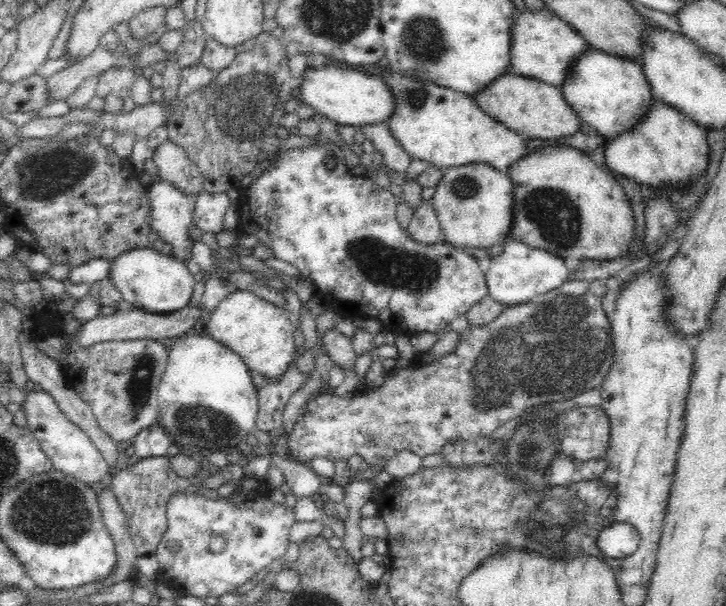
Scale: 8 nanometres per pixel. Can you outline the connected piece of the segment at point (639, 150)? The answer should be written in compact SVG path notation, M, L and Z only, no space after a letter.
M654 100L639 122L629 129L616 139L605 140L605 162L610 170L658 190L682 186L694 181L706 170L706 130L676 107Z

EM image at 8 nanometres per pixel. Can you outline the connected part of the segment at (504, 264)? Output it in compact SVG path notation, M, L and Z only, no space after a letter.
M508 236L503 241L502 251L491 260L491 265L485 268L487 294L502 305L532 301L552 288L561 286L567 276L569 272L563 257L554 256L539 248L532 248L513 236Z

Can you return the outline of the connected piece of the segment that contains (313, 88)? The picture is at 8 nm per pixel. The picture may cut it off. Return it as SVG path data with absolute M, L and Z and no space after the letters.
M325 63L322 67L309 67L296 80L300 88L300 103L310 106L338 125L350 124L362 127L366 123L384 122L394 108L394 99L388 87L378 76L366 75L346 64L339 66Z

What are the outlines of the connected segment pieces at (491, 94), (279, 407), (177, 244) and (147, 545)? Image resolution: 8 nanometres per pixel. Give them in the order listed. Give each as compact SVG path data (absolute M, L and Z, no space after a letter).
M512 72L496 76L489 85L482 87L474 96L474 102L484 114L505 124L526 141L528 139L557 139L574 134L581 120L574 114L562 96L560 87L541 80L517 75Z
M290 362L288 368L278 378L265 378L262 388L255 388L258 395L258 414L255 430L280 433L283 412L290 397L307 382L306 372L300 372L296 362Z
M159 180L148 186L152 199L150 224L164 241L172 244L172 255L177 259L189 260L189 252L194 244L187 229L193 222L193 212L197 195L184 194L172 182Z
M167 456L148 457L126 470L115 471L108 479L114 498L126 515L135 549L140 555L154 554L160 539L164 536L167 527L166 503L173 492L195 492L189 478L176 475L169 469L169 464Z

